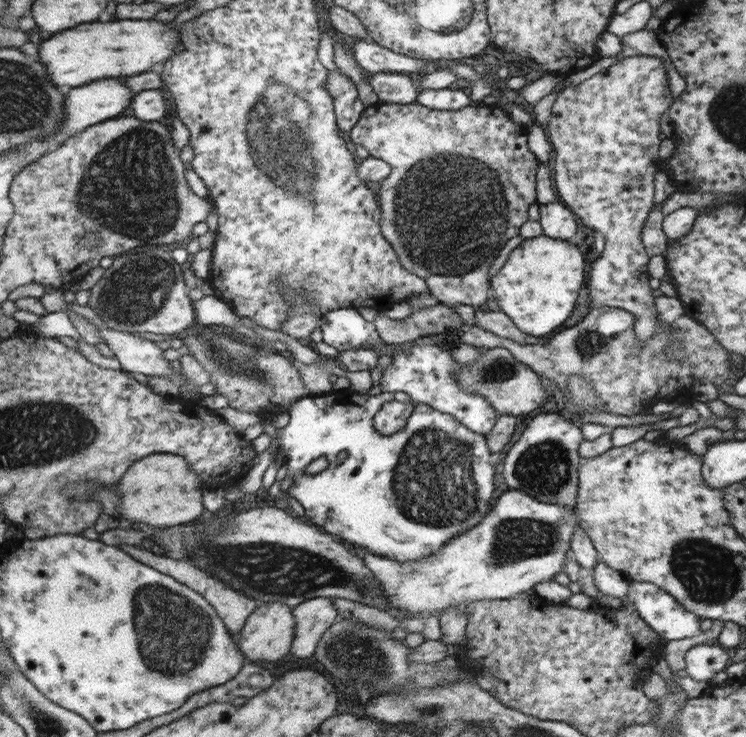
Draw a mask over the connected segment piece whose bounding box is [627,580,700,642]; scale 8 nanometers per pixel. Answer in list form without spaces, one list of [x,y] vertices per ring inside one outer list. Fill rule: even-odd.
[[[628,580],[627,596],[641,620],[644,620],[664,642],[689,638],[699,632],[698,616],[685,609],[657,585]]]

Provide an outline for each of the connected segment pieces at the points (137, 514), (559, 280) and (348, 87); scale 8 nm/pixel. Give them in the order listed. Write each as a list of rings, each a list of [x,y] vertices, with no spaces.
[[[157,453],[134,463],[115,486],[119,486],[121,508],[117,512],[123,514],[127,520],[169,528],[197,520],[203,508],[203,494],[205,486],[199,476],[188,464],[183,456],[169,453]]]
[[[544,235],[523,240],[517,248],[513,248],[503,268],[493,276],[493,296],[499,310],[529,336],[545,336],[563,324],[575,306],[581,286],[583,258],[577,248]]]
[[[327,71],[325,90],[332,100],[332,111],[337,118],[337,126],[349,132],[364,112],[363,104],[357,100],[355,85],[339,71]]]

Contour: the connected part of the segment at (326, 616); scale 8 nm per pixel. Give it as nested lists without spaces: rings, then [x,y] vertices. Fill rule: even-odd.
[[[317,597],[292,608],[296,621],[291,654],[297,658],[313,655],[319,637],[333,624],[338,614],[329,598]]]

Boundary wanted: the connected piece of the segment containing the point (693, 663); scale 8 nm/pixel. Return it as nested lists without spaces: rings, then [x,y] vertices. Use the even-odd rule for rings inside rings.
[[[702,643],[689,648],[684,660],[687,676],[694,681],[708,684],[713,674],[727,666],[729,654],[719,644]]]

